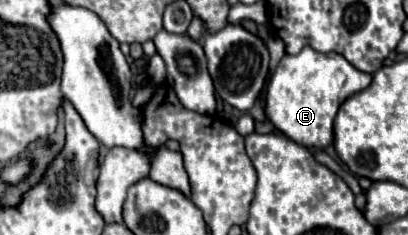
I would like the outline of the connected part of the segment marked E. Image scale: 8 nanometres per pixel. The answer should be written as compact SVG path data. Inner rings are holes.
M302 48L298 54L284 54L274 70L266 92L266 116L290 140L310 150L322 150L334 140L332 124L340 104L352 94L368 88L370 82L372 76L354 68L344 56Z

